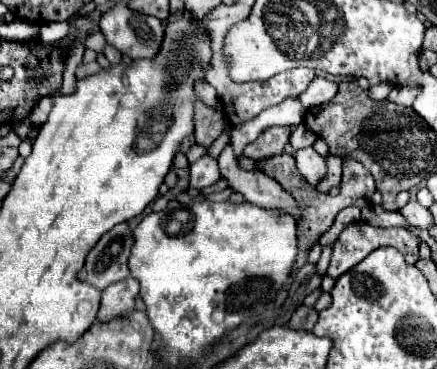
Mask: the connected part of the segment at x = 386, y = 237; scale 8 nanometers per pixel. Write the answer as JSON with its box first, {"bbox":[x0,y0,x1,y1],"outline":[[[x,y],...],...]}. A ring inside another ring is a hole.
{"bbox":[328,221,420,279],"outline":[[[356,221],[356,223],[348,225],[340,233],[340,237],[338,237],[338,241],[336,241],[334,249],[332,249],[332,261],[330,261],[330,267],[328,267],[328,275],[334,277],[334,279],[340,277],[342,273],[346,273],[354,265],[358,265],[368,253],[372,253],[374,249],[384,247],[384,245],[396,247],[404,255],[408,265],[416,265],[416,261],[420,259],[420,253],[418,253],[420,239],[416,235],[412,235],[408,229],[404,229],[404,227],[374,227],[374,225],[366,223],[366,221]]]}

